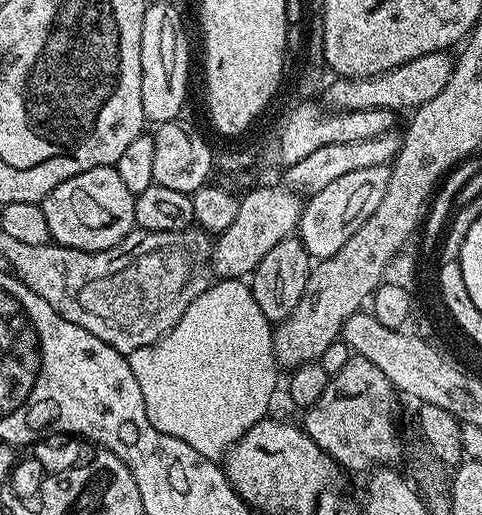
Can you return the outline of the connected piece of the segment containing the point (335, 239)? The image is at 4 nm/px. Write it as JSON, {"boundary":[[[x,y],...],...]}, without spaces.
{"boundary":[[[384,165],[364,168],[363,171],[351,171],[351,175],[342,175],[335,179],[335,183],[323,187],[323,191],[312,194],[304,202],[299,238],[310,258],[322,259],[335,255],[343,247],[343,243],[363,226],[364,220],[379,206],[379,201],[387,190],[389,172]]]}

